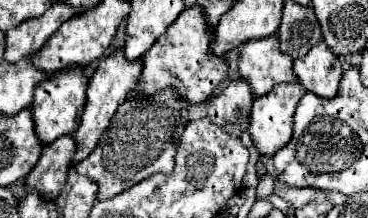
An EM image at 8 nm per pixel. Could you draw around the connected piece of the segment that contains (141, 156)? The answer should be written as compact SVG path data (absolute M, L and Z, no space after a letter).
M162 90L150 100L126 100L112 116L110 128L98 140L96 150L76 164L76 172L88 176L98 184L98 200L114 198L152 174L170 174L174 168L174 154L180 134L188 124L188 102L180 100L176 92Z

